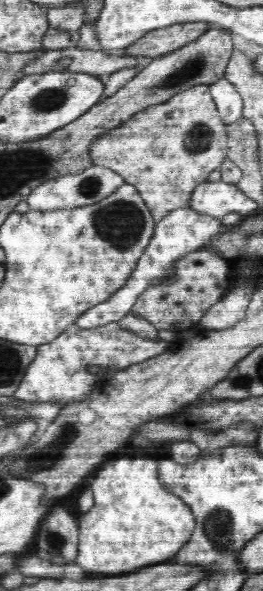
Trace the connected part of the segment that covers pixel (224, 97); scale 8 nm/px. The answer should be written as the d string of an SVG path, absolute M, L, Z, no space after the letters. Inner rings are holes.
M223 77L209 87L222 122L229 125L243 117L243 98L234 84Z

